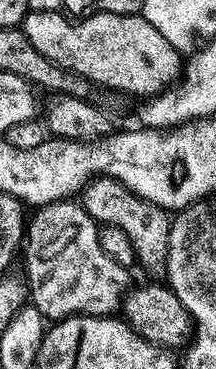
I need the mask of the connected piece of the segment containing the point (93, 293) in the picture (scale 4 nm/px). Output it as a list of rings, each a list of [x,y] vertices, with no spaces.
[[[57,202],[43,205],[40,216],[40,224],[44,228],[76,228],[69,236],[60,240],[60,245],[45,258],[40,264],[40,244],[36,239],[40,232],[36,228],[29,227],[26,232],[28,244],[28,276],[26,275],[26,288],[30,293],[31,307],[37,308],[43,314],[45,321],[59,322],[70,316],[112,316],[121,311],[129,291],[129,269],[123,268],[100,245],[100,228],[97,221],[88,215],[86,209],[76,202]]]

